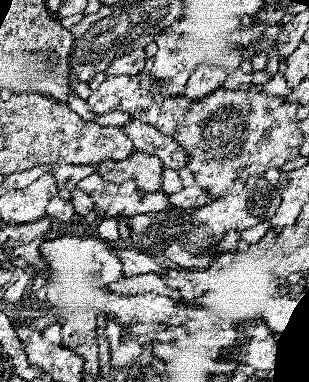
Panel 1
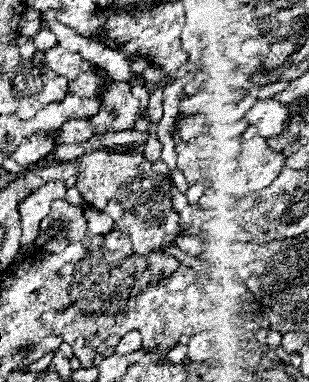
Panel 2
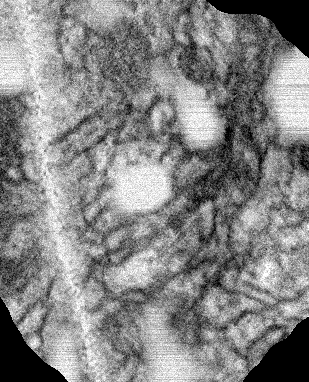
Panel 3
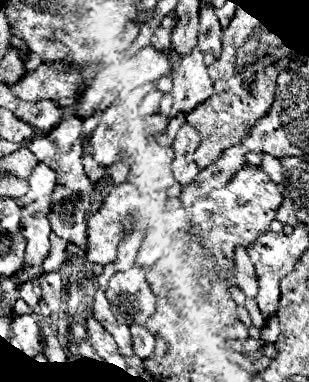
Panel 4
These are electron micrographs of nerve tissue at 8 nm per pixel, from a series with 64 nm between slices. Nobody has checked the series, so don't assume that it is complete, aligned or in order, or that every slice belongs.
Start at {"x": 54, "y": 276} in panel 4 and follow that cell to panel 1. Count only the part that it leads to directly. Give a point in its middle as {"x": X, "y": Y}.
{"x": 305, "y": 258}

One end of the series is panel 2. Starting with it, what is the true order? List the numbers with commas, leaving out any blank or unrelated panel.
2, 4, 3, 1

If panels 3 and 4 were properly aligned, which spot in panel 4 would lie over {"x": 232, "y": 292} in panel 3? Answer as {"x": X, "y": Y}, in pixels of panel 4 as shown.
{"x": 38, "y": 100}

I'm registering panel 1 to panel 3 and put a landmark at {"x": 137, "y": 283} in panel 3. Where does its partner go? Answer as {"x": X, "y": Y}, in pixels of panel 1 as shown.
{"x": 53, "y": 260}

